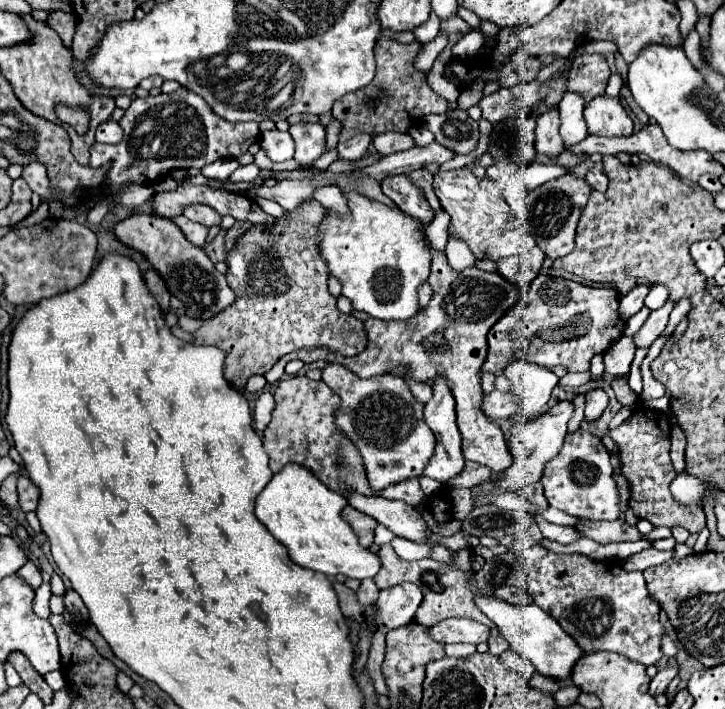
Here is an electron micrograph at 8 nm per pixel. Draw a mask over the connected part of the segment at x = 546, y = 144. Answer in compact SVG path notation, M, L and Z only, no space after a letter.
M543 109L543 113L537 117L535 127L535 149L541 155L547 155L555 159L559 153L563 153L563 141L557 133L559 129L559 113L557 109Z

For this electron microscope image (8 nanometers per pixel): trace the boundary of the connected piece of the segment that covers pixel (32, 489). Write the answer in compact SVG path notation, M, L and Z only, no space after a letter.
M21 475L21 477L19 477L17 493L19 493L19 505L21 505L21 509L23 509L25 513L27 513L27 511L35 511L37 501L39 501L39 489L31 483L31 479L29 479L27 475Z

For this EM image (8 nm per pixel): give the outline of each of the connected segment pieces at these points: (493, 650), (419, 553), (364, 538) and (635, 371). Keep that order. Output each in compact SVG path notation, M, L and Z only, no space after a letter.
M489 637L489 653L491 655L501 655L503 651L509 649L509 643L503 637Z
M391 539L391 547L395 549L395 553L405 559L405 561L417 561L417 559L423 559L429 555L429 549L427 545L421 545L421 543L413 543L413 541L407 541L407 539Z
M349 505L341 511L341 517L343 517L343 519L351 525L351 529L355 531L355 535L357 535L357 539L359 539L359 545L363 545L363 547L373 545L373 529L375 529L375 525L377 525L375 519L371 519L371 517L365 515L365 513L359 513L357 509L353 509L353 507L349 507Z
M637 353L635 361L631 363L631 371L629 371L629 385L635 389L635 393L637 393L637 395L641 395L641 369L639 369L641 359L643 359L643 355L641 355L641 353Z

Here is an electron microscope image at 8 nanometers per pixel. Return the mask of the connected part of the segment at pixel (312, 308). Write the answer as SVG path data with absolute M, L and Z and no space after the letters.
M313 199L311 203L303 203L301 207L297 207L295 211L291 211L291 213L289 213L289 219L277 219L279 223L277 223L273 229L269 229L269 231L263 231L263 227L251 227L247 233L241 235L241 239L237 241L237 245L227 253L227 259L225 259L225 261L227 261L227 273L225 273L225 277L227 277L229 287L233 287L233 291L235 291L235 303L233 303L231 307L225 307L219 315L211 317L209 321L203 321L201 329L195 333L195 341L193 341L193 343L197 343L197 345L217 345L217 347L221 347L223 351L227 351L227 359L225 359L225 377L227 377L227 381L229 381L231 385L235 385L239 391L245 387L245 383L247 383L247 379L249 379L251 375L257 375L257 373L263 375L263 373L267 373L269 367L275 365L275 361L279 361L283 355L287 355L287 353L291 353L291 351L327 347L329 351L337 351L337 353L341 353L341 355L345 355L345 357L353 357L353 355L357 355L357 353L361 353L361 351L365 349L367 335L365 335L365 331L363 331L363 323L361 323L359 319L355 319L353 315L341 313L341 311L337 309L337 303L335 303L337 299L335 299L335 297L329 293L329 289L327 289L327 265L323 263L323 259L321 259L321 255L319 255L319 227L321 227L323 219L325 219L325 209Z

